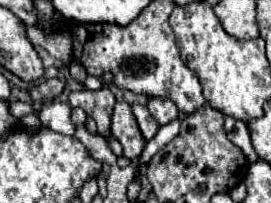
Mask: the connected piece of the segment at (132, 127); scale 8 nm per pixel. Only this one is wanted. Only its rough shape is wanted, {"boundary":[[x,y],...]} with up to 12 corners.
{"boundary":[[125,101],[115,105],[111,133],[129,159],[147,143]]}

